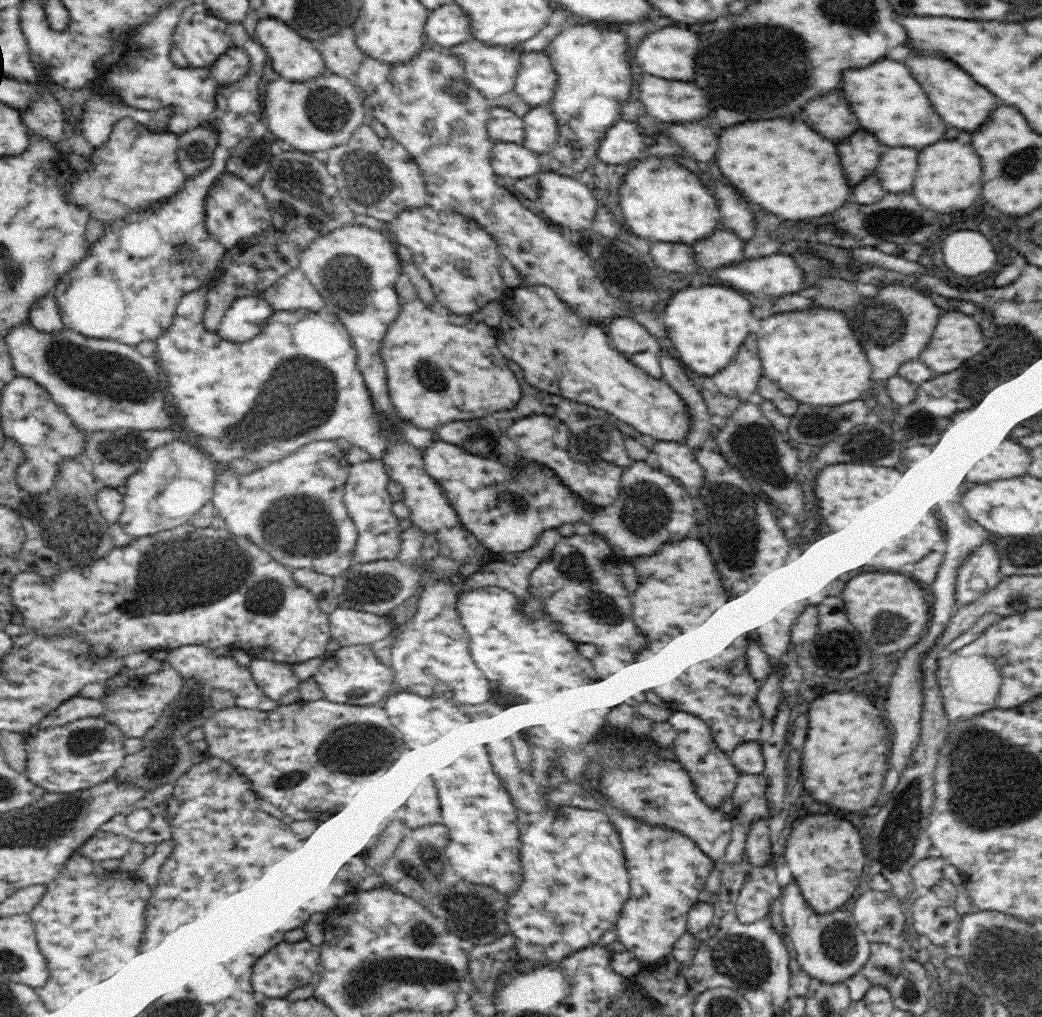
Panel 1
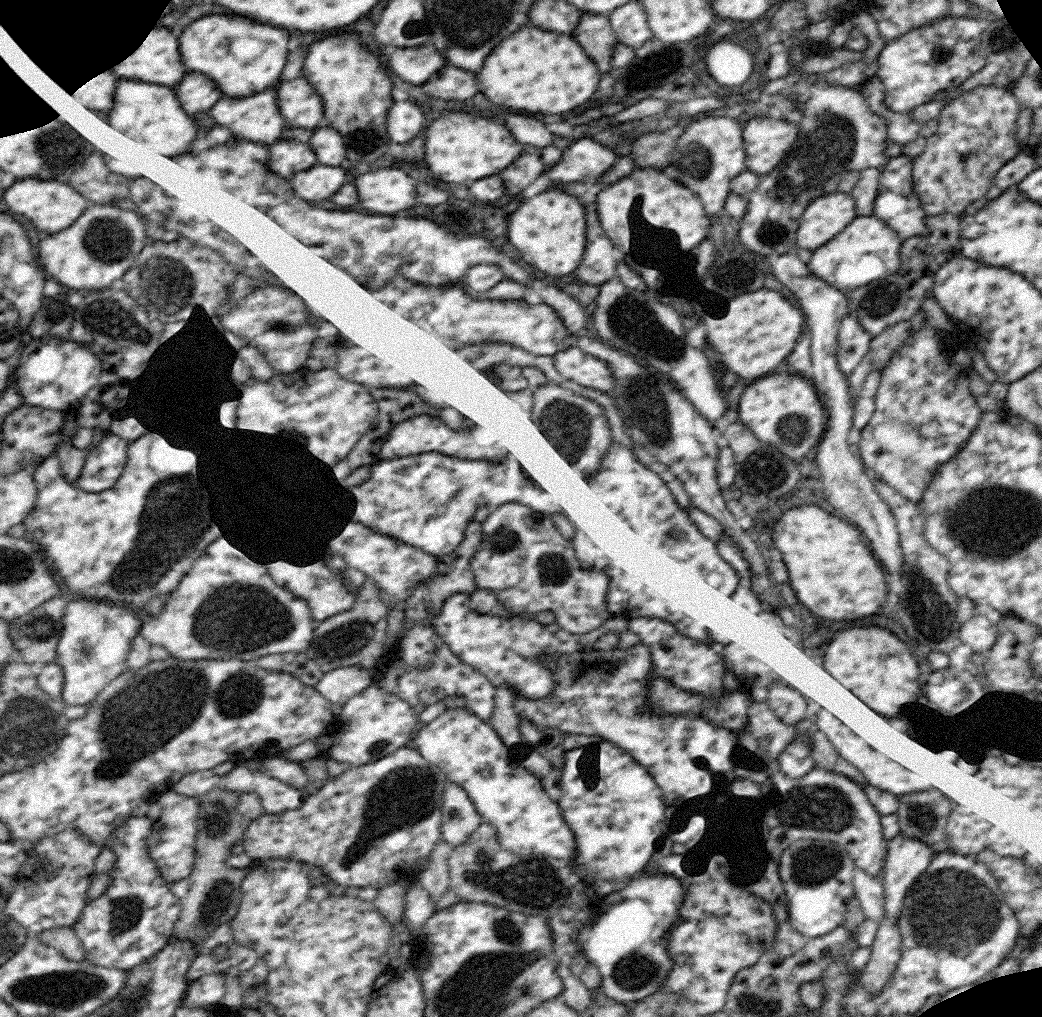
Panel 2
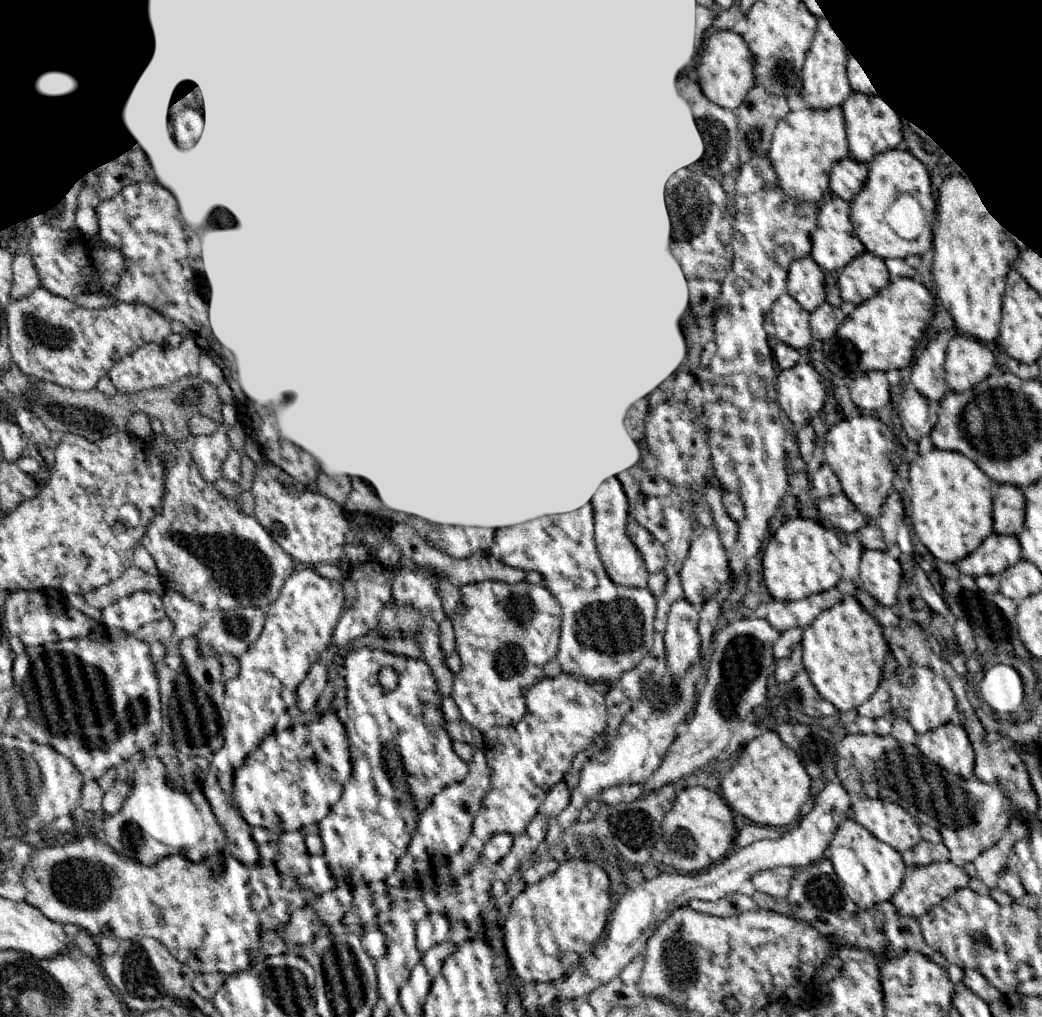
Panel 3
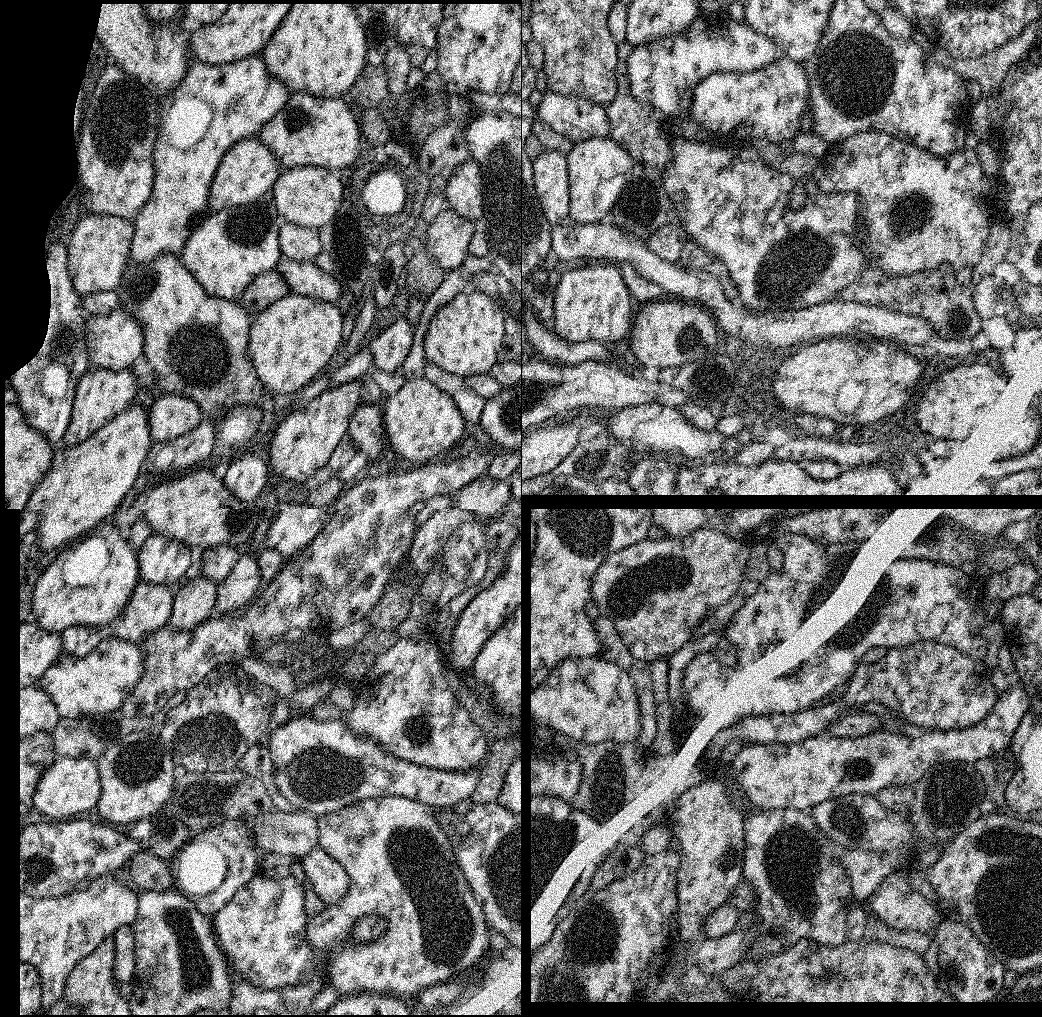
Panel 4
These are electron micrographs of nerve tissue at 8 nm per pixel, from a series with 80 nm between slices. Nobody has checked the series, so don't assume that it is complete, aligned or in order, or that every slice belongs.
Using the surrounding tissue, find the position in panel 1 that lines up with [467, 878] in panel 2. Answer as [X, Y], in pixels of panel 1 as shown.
[407, 872]

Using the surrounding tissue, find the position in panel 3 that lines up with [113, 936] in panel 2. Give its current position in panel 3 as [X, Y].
[41, 333]

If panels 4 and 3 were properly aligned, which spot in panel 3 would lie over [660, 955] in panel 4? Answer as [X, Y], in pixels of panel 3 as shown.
[243, 415]

